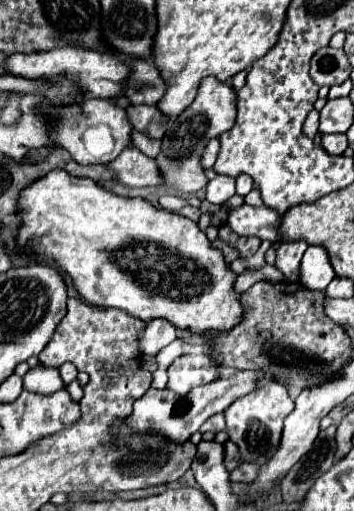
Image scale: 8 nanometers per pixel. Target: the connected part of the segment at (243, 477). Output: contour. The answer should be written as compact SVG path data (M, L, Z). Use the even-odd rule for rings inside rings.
M240 462L238 468L234 468L230 472L230 478L234 482L250 482L250 480L256 478L256 470L258 470L256 464L252 464L252 462Z

